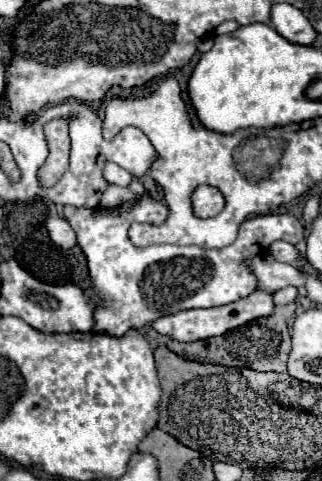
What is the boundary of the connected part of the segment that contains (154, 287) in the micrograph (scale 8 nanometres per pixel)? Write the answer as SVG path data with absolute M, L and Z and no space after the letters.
M143 192L129 210L119 214L103 212L103 208L65 206L63 216L77 234L77 244L87 256L89 276L97 292L99 304L95 312L93 332L109 336L125 336L129 330L149 328L153 320L171 316L173 312L191 308L217 308L237 302L249 296L257 280L241 264L243 258L265 254L269 244L285 240L297 244L303 238L303 224L291 214L265 214L249 218L241 224L237 240L219 250L183 250L181 254L165 256L141 256L129 242L127 230L133 222L163 224L167 220L167 204L155 200L149 192Z

